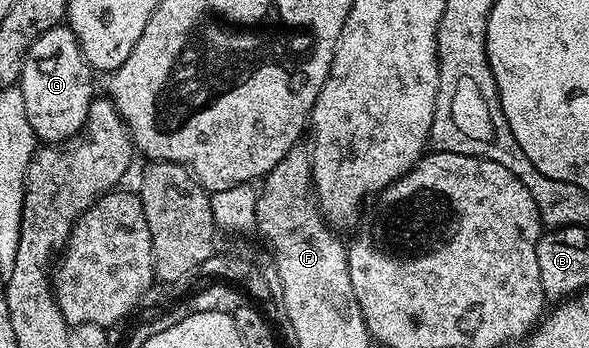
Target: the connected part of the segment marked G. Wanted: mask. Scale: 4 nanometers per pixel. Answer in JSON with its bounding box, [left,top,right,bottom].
[16,25,96,145]

